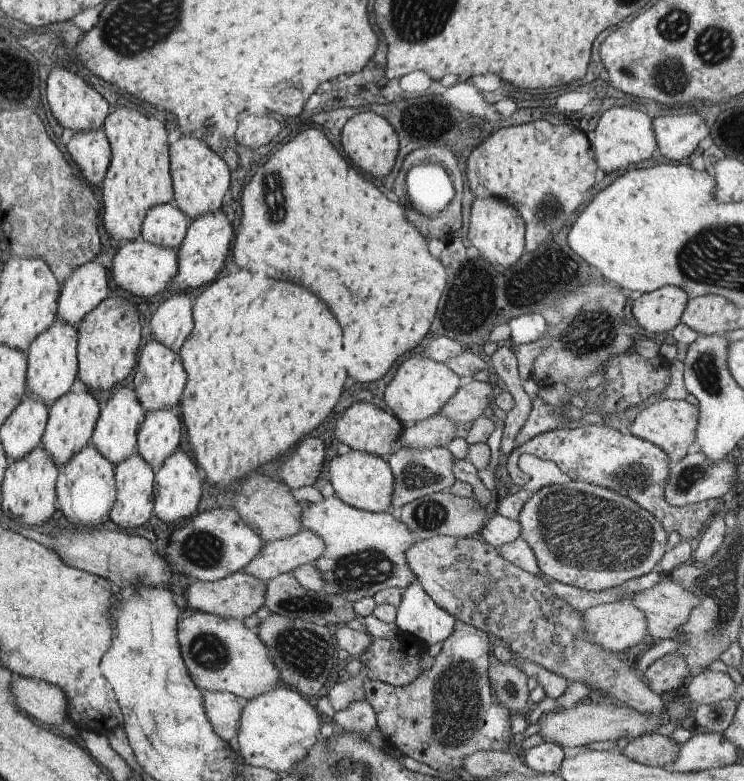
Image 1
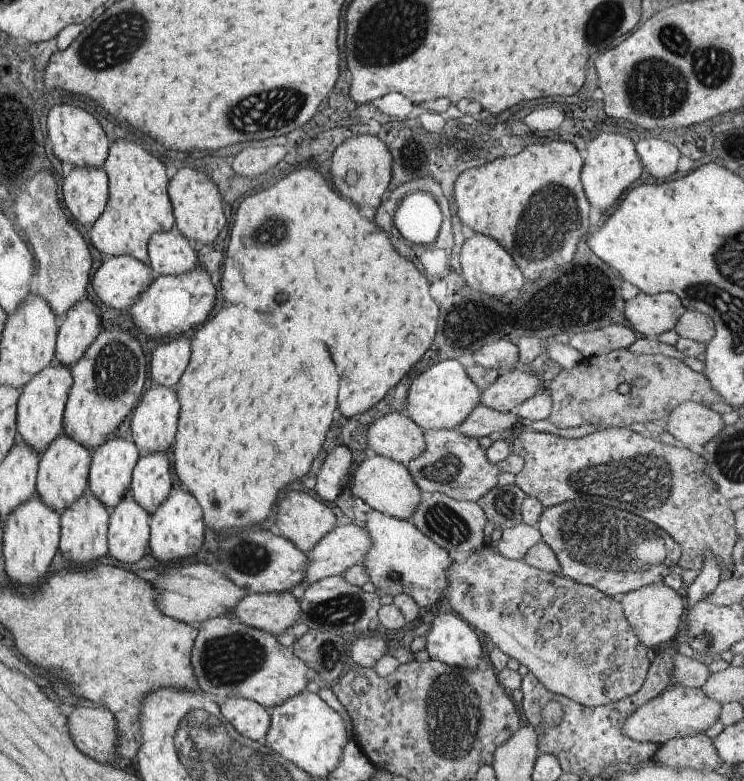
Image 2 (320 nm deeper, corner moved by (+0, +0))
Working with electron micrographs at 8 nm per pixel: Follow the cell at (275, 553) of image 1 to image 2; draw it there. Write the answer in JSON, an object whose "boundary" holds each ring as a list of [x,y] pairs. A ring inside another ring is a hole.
{"boundary":[[[353,523],[333,527],[309,552],[306,552],[308,566],[304,572],[304,579],[294,586],[290,593],[299,600],[307,585],[327,577],[341,575],[349,567],[361,565],[369,548],[370,536],[363,527]]]}

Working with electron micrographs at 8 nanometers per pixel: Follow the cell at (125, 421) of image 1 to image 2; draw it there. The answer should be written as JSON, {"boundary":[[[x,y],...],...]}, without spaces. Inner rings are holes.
{"boundary":[[[123,432],[105,441],[91,452],[88,466],[88,489],[107,510],[112,510],[129,490],[132,470],[139,457],[136,446],[123,438]]]}

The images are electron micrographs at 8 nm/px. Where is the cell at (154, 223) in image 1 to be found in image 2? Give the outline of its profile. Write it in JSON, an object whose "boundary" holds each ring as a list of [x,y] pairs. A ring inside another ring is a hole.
{"boundary":[[[173,225],[169,230],[153,233],[146,246],[148,265],[160,275],[184,275],[197,266],[192,244]]]}

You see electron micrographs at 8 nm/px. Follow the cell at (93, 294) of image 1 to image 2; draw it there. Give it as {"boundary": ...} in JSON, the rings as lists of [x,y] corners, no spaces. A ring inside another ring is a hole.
{"boundary":[[[86,298],[74,304],[63,317],[55,343],[54,362],[70,368],[102,331],[97,307]]]}

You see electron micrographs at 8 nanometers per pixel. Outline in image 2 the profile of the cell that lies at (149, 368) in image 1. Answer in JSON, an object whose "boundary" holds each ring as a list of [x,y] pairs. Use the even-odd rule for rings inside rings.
{"boundary":[[[153,383],[147,384],[131,412],[131,422],[129,422],[131,440],[140,457],[149,453],[164,453],[167,448],[171,448],[176,433],[178,408],[179,403],[173,390]]]}

